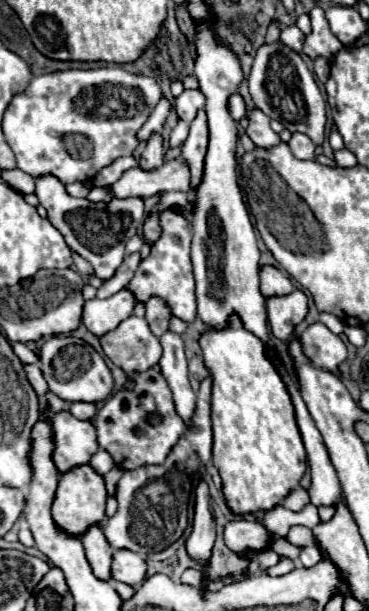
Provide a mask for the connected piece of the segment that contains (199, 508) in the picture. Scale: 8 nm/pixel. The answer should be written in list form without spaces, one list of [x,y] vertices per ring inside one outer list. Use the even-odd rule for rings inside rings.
[[[201,481],[197,485],[197,503],[195,503],[195,515],[193,515],[193,531],[187,539],[187,555],[201,565],[203,579],[207,581],[209,577],[205,575],[205,569],[211,563],[211,549],[215,543],[215,519],[211,513],[211,497],[207,483]]]

